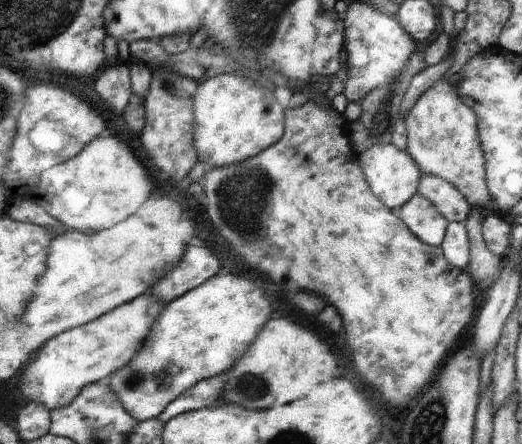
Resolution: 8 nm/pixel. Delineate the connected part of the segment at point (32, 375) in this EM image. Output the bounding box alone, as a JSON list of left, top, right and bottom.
[17,292,164,412]

